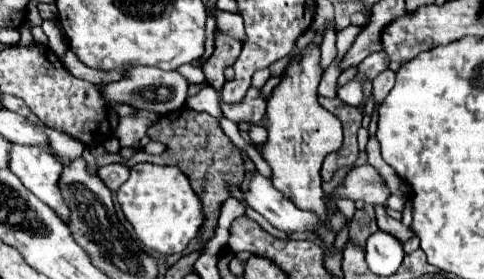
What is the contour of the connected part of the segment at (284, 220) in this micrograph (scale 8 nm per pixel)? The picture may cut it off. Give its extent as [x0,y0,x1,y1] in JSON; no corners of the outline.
[243,171,319,231]

